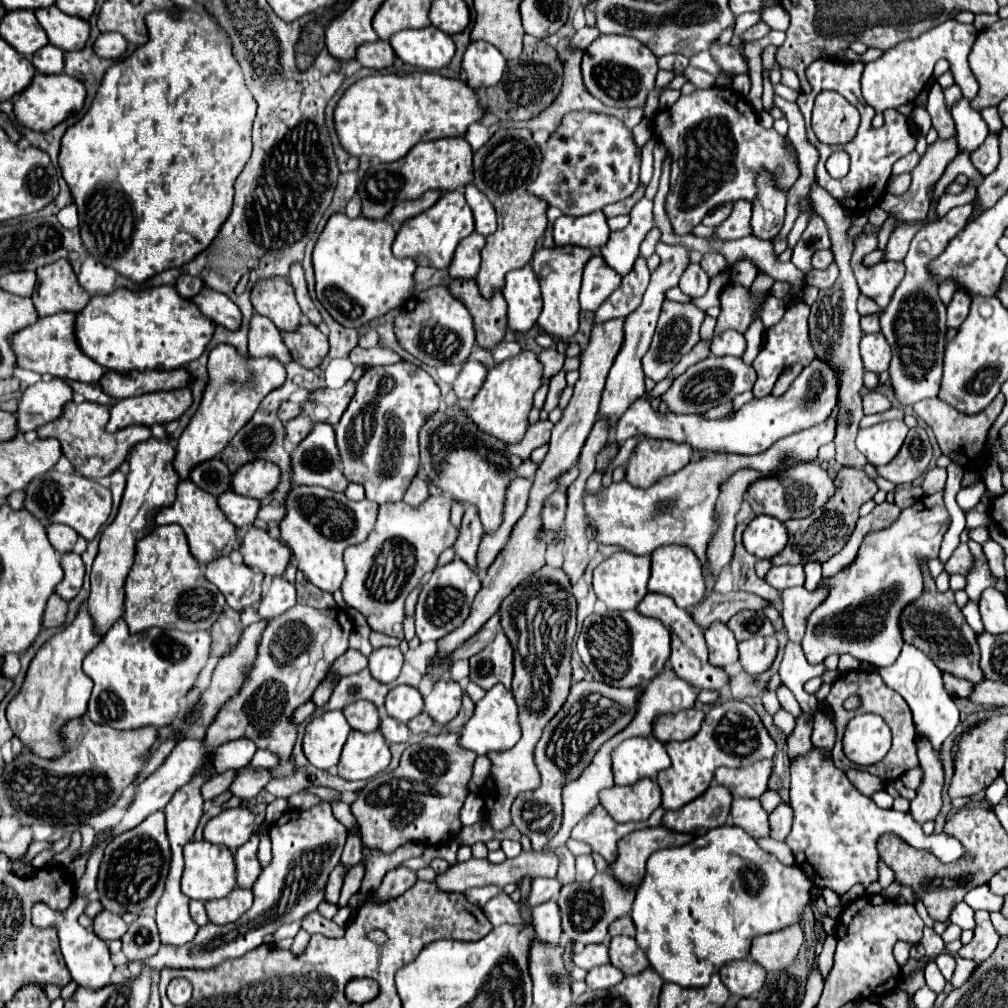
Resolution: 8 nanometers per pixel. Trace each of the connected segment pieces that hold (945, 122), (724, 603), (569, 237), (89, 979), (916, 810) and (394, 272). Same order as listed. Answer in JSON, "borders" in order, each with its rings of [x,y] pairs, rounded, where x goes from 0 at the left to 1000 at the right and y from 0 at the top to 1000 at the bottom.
{"borders":[[[[925,82],[923,94],[921,94],[921,112],[925,116],[925,126],[931,130],[931,136],[935,138],[944,138],[948,134],[944,114],[937,102],[937,92],[931,82]]],[[[732,586],[732,588],[702,588],[700,594],[694,598],[694,602],[687,608],[688,616],[700,624],[706,616],[718,616],[722,618],[722,614],[738,604],[748,604],[748,606],[754,606],[758,602],[766,600],[764,596],[756,594],[756,592],[750,592],[746,588],[738,588],[738,586]]],[[[597,209],[579,215],[558,213],[550,221],[550,241],[552,243],[575,243],[575,245],[595,245],[603,239],[605,227]]],[[[75,888],[71,898],[67,900],[67,904],[63,906],[58,906],[58,904],[52,904],[50,900],[44,900],[44,896],[38,896],[34,902],[32,902],[32,916],[36,916],[36,920],[48,920],[48,918],[56,918],[58,922],[58,930],[60,930],[60,939],[62,939],[62,947],[63,947],[63,953],[65,953],[65,959],[71,967],[71,971],[79,977],[79,979],[85,979],[85,981],[91,981],[91,983],[97,983],[101,979],[105,979],[109,975],[109,969],[113,965],[113,957],[109,953],[109,943],[107,943],[107,938],[97,932],[93,928],[93,924],[89,922],[83,922],[79,916],[77,916],[77,910],[83,906],[87,898],[87,890],[81,890],[81,888]]],[[[909,735],[911,739],[911,751],[913,751],[913,761],[917,763],[917,773],[915,773],[915,779],[911,781],[911,787],[909,787],[909,793],[903,795],[903,809],[905,813],[911,816],[911,818],[917,818],[919,814],[927,814],[933,801],[935,801],[935,777],[937,777],[937,767],[935,767],[935,759],[933,759],[933,751],[931,747],[925,745],[925,741],[921,741],[921,737],[913,737]]],[[[331,211],[312,245],[313,293],[321,307],[341,324],[357,326],[389,307],[399,305],[411,289],[413,261],[393,257],[387,249],[393,229],[385,219],[367,219],[363,215],[345,217]]]]}

